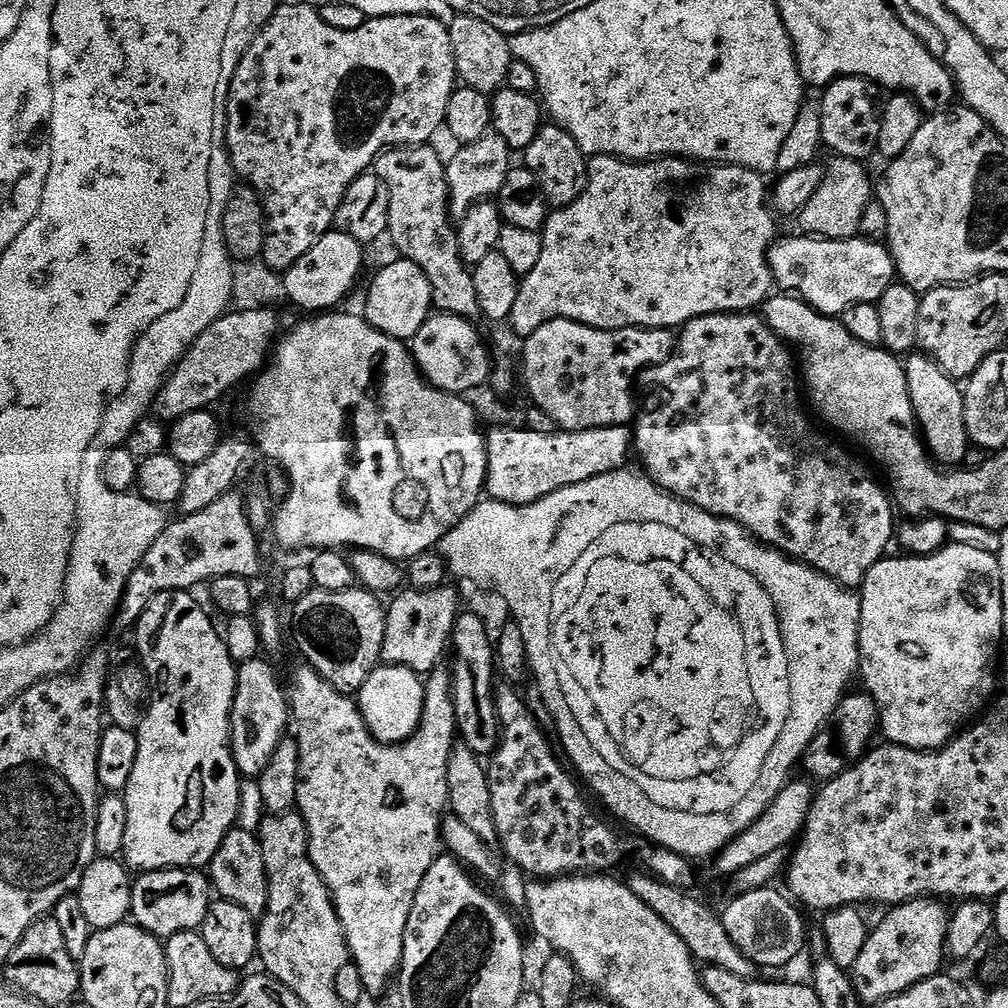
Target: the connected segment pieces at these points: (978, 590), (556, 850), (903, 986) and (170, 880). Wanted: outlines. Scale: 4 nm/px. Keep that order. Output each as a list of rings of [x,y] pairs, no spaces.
[[[949,543],[947,546],[940,549],[939,552],[933,552],[930,556],[914,556],[911,554],[901,555],[901,560],[891,560],[891,558],[885,558],[879,560],[876,565],[866,574],[864,583],[860,585],[858,589],[858,595],[860,597],[860,667],[858,669],[859,679],[864,679],[867,695],[872,697],[873,702],[876,704],[876,710],[878,713],[878,728],[882,733],[884,732],[883,739],[890,744],[897,744],[903,748],[913,748],[919,752],[931,752],[933,750],[939,750],[944,747],[945,744],[949,744],[950,741],[977,715],[976,711],[984,704],[984,695],[991,690],[996,684],[996,651],[1000,648],[1000,639],[1004,636],[1004,608],[1006,608],[1006,601],[1002,598],[1002,578],[1000,577],[1000,561],[993,553],[986,550],[974,550],[974,546],[966,546],[965,544],[953,544]]]
[[[503,687],[494,692],[500,742],[486,764],[503,855],[508,855],[528,878],[611,873],[624,860],[619,834],[588,805],[576,785],[577,777],[560,765],[555,750],[548,745],[549,733],[533,718],[527,699],[519,696],[515,687]]]
[[[921,898],[907,900],[887,909],[888,912],[880,920],[880,925],[873,927],[866,938],[866,946],[862,946],[862,954],[858,954],[858,962],[850,969],[852,984],[856,988],[858,998],[865,1006],[879,1006],[891,996],[902,994],[913,988],[918,982],[929,980],[932,976],[941,975],[940,968],[946,961],[948,946],[949,909],[943,908],[941,901],[936,898]]]
[[[165,868],[162,872],[146,872],[135,877],[132,885],[131,919],[157,938],[167,938],[179,932],[195,932],[203,924],[210,903],[210,880],[203,871],[187,868]]]

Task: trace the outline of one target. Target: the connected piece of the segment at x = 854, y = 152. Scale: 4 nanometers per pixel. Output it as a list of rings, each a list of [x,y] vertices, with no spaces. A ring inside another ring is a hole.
[[[841,76],[840,79],[828,85],[823,89],[822,99],[819,101],[821,110],[821,138],[823,147],[829,148],[829,153],[845,156],[851,160],[861,162],[867,161],[867,156],[875,157],[877,155],[878,133],[882,130],[880,113],[882,111],[881,101],[876,101],[877,85],[863,76]]]

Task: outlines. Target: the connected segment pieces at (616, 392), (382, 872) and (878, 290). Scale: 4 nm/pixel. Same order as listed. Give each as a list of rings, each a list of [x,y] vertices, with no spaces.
[[[551,320],[543,324],[534,334],[530,334],[523,341],[524,344],[524,372],[522,368],[522,384],[528,387],[528,396],[532,399],[531,403],[537,408],[546,410],[550,418],[554,418],[557,429],[565,432],[577,432],[578,430],[594,430],[595,428],[623,428],[633,423],[637,415],[638,407],[632,401],[632,383],[636,380],[636,375],[643,368],[651,369],[653,366],[659,366],[672,355],[674,347],[674,336],[671,331],[662,328],[616,328],[608,332],[604,328],[591,328],[585,324],[579,324],[573,320]]]
[[[301,663],[300,668],[292,672],[292,688],[290,684],[290,716],[294,721],[294,739],[300,746],[300,777],[298,778],[298,794],[296,795],[296,808],[308,827],[308,856],[320,872],[320,877],[326,882],[328,892],[336,907],[338,918],[342,922],[342,930],[346,934],[348,954],[351,963],[358,966],[362,974],[364,991],[369,997],[380,996],[388,988],[388,983],[397,979],[400,963],[404,957],[404,935],[406,922],[410,918],[410,910],[414,898],[418,894],[418,886],[422,886],[422,878],[426,878],[426,870],[436,860],[438,849],[441,847],[440,826],[442,817],[448,808],[448,783],[446,770],[450,762],[450,754],[458,743],[456,731],[456,715],[454,714],[454,698],[452,697],[452,674],[447,667],[437,666],[435,670],[427,673],[424,680],[424,709],[416,733],[401,744],[379,744],[368,732],[366,722],[360,713],[360,705],[349,693],[334,690],[322,674],[318,674],[310,665]]]
[[[799,234],[789,240],[777,239],[768,252],[768,265],[772,267],[772,279],[780,284],[785,293],[805,300],[816,312],[833,318],[843,317],[846,310],[855,304],[875,304],[897,279],[896,264],[892,253],[883,243],[863,238],[851,240],[822,240],[819,236]]]

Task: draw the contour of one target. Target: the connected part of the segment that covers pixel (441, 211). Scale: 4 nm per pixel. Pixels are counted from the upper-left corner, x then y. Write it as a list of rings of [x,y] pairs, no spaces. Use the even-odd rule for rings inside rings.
[[[428,144],[389,148],[377,156],[374,174],[388,192],[387,239],[392,239],[403,259],[414,262],[426,274],[435,311],[479,321],[481,314],[472,268],[464,263],[458,246],[457,225],[448,210],[448,170],[439,151]]]

